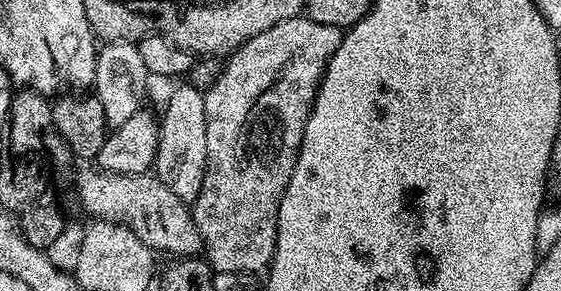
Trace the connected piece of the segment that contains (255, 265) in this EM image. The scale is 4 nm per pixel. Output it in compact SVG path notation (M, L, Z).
M306 16L290 18L281 24L277 24L272 30L266 30L257 36L253 36L253 40L249 40L244 46L240 46L226 59L228 62L221 66L221 69L216 73L213 85L206 87L203 99L205 100L205 124L207 125L205 128L207 171L205 172L205 180L201 184L201 192L195 197L193 213L197 228L201 232L205 257L210 262L212 271L249 273L260 272L259 270L266 271L270 267L271 257L275 251L277 216L279 215L281 196L285 196L287 177L295 166L295 156L299 152L307 117L311 115L311 105L315 103L315 94L319 90L319 82L323 79L323 74L327 70L333 52L337 52L343 35L344 31L333 28L329 24L317 24Z

